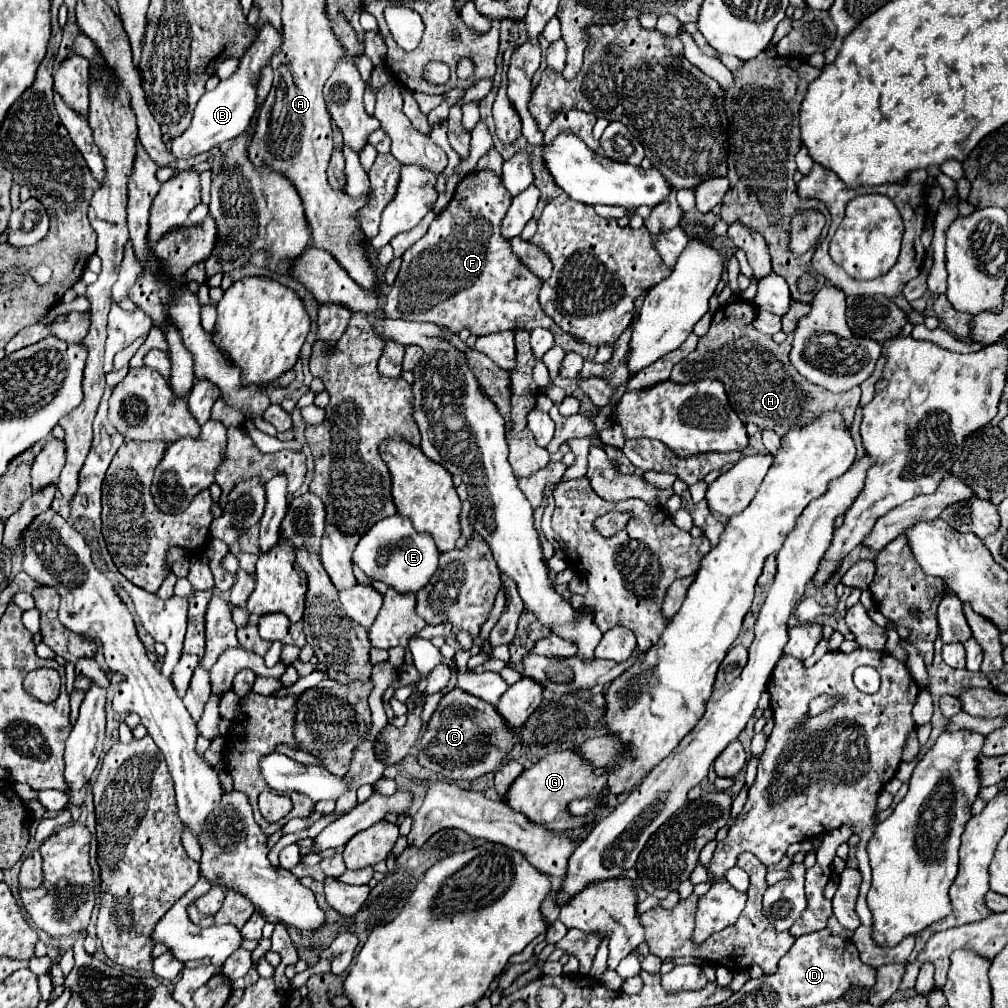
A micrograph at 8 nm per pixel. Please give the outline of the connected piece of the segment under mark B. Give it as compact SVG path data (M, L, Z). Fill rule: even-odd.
M263 24L255 36L255 42L247 48L243 58L237 64L237 70L229 80L223 80L213 92L205 92L201 102L195 108L191 126L171 142L171 154L181 158L191 158L195 154L211 150L215 144L223 144L225 140L231 140L247 130L251 124L251 118L257 110L257 84L261 78L261 70L271 64L271 58L279 52L279 46L283 46L283 34L281 30L275 30L271 24Z

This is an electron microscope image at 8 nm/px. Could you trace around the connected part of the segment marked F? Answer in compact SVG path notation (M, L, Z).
M491 170L469 172L459 182L447 208L431 222L429 232L403 254L401 270L385 298L383 312L389 318L433 322L455 332L467 328L475 336L515 328L533 330L537 326L563 334L539 306L543 280L523 264L511 250L511 242L501 234L503 214L507 214L511 200L511 194L503 190L501 180Z

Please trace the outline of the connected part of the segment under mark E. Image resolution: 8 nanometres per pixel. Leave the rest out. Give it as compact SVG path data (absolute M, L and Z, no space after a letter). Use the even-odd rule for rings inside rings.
M391 516L391 518L383 518L379 520L357 544L355 552L353 552L353 562L371 578L385 582L387 586L393 586L397 592L419 592L435 574L437 570L437 546L435 542L427 536L427 534L419 534L413 524L409 522L409 518L403 516ZM381 546L389 546L393 548L391 558L385 564L379 564L379 548Z

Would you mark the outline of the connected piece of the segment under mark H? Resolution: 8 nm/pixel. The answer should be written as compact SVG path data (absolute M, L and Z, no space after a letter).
M735 300L721 306L711 322L705 336L699 338L697 348L683 358L671 372L675 382L695 382L699 378L719 378L725 382L731 408L737 416L749 424L757 424L761 430L773 430L777 436L787 434L787 430L803 428L811 424L825 412L839 412L847 426L851 426L855 410L859 406L861 388L855 386L847 392L833 394L807 382L789 362L787 346L773 342L769 334L755 330L753 320L757 316L757 306L753 302Z

